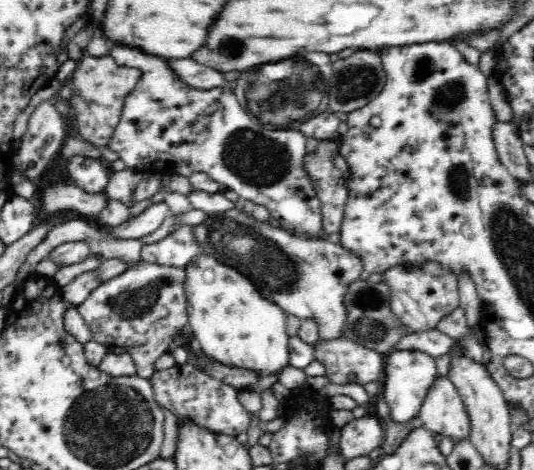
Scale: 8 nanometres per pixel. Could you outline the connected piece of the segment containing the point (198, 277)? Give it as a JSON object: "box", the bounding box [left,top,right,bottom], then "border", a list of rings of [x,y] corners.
{"box":[186,253,289,377],"border":[[[200,253],[186,268],[186,300],[188,326],[201,351],[224,365],[251,369],[259,377],[276,375],[288,365],[289,339],[286,332],[287,314],[261,294],[252,280],[220,263],[213,256]]]}

